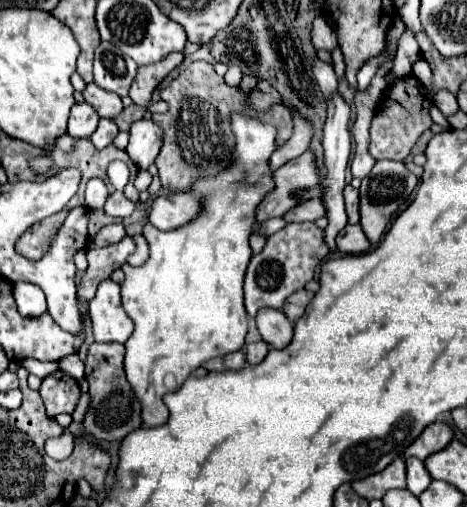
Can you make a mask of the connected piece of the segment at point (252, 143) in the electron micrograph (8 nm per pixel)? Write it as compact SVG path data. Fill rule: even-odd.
M232 112L232 132L236 136L234 160L212 178L198 178L194 182L194 190L202 196L200 214L176 228L162 232L152 224L142 228L142 236L150 246L150 256L144 266L122 266L126 278L122 282L122 304L128 316L134 320L136 330L128 338L126 346L126 378L132 384L136 396L142 402L142 426L152 428L160 426L168 420L168 408L162 402L162 396L168 392L164 386L164 376L168 372L176 374L178 386L184 384L188 374L198 368L202 362L224 356L228 352L240 350L244 346L244 338L248 332L248 316L244 310L244 292L242 282L252 256L248 238L256 224L256 208L264 200L266 194L274 190L272 170L270 170L270 154L276 150L276 128L272 124L264 124L256 118L242 116Z

